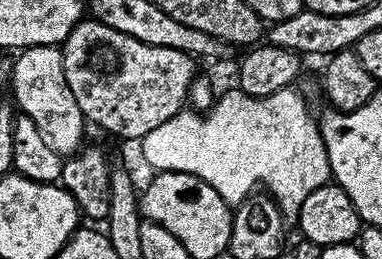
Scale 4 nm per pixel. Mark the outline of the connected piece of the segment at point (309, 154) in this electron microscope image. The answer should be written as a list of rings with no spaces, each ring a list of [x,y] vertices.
[[[292,87],[281,88],[269,96],[248,96],[240,90],[225,92],[216,97],[215,103],[202,115],[196,110],[176,112],[163,126],[155,126],[139,142],[141,156],[157,172],[186,172],[203,178],[231,206],[242,204],[246,196],[261,183],[266,193],[281,207],[286,218],[295,218],[311,190],[330,183],[329,159],[321,129],[315,116],[309,113],[305,100]]]

